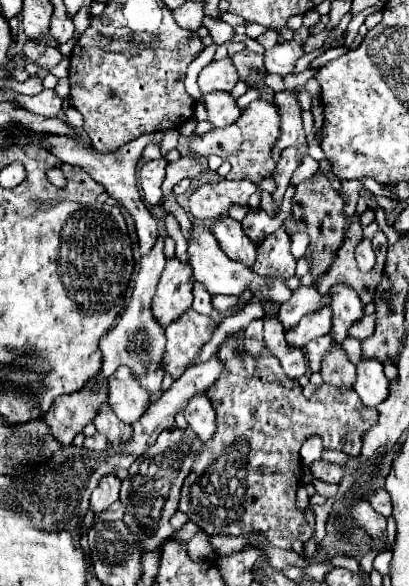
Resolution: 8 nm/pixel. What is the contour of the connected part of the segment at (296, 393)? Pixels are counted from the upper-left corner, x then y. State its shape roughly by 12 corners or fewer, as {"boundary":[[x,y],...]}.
{"boundary":[[220,345],[216,433],[180,493],[210,535],[292,549],[302,443],[360,455],[376,409]]}

